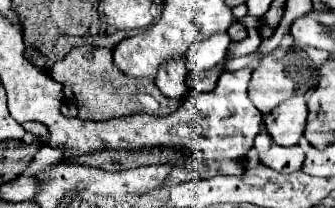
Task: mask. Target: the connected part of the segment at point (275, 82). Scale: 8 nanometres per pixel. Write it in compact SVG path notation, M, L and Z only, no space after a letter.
M263 56L259 66L253 70L249 98L259 112L267 114L277 104L293 96L295 90L309 90L311 86L311 76L297 76L297 72L289 72L287 66L273 56Z

